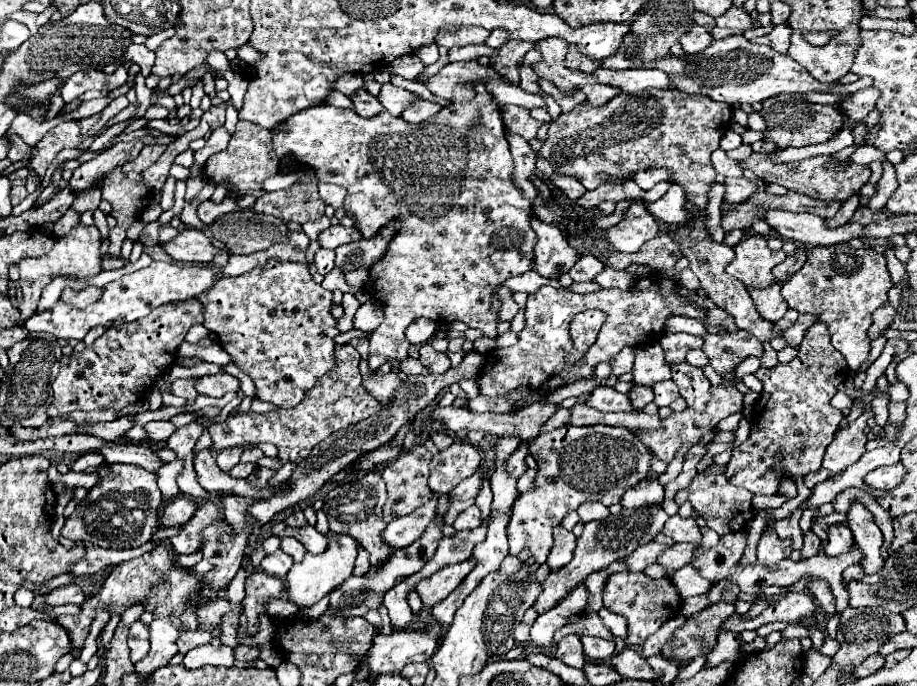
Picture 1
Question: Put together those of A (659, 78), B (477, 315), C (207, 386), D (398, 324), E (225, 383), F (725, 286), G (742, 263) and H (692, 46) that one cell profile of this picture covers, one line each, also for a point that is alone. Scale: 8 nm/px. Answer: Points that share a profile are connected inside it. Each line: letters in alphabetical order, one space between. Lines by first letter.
A
B D
C E
F
G
H

